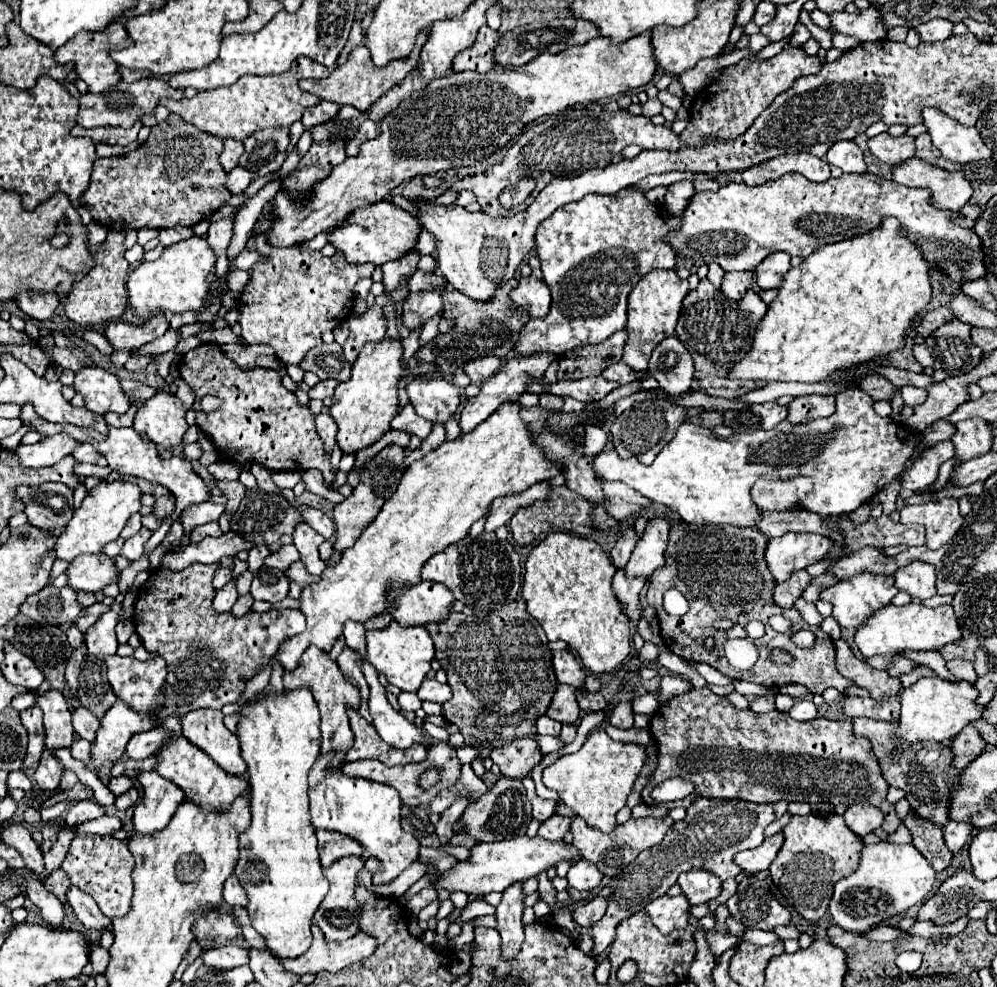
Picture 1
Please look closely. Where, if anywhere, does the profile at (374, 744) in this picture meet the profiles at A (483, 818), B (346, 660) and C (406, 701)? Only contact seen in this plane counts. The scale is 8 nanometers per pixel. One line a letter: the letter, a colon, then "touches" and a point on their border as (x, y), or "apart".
A: apart
B: touches (363, 717)
C: apart

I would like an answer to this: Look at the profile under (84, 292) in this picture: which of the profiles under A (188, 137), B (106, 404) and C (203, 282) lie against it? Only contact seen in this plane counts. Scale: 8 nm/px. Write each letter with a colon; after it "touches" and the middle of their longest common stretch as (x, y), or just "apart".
A: touches (116, 230)
B: apart
C: touches (125, 284)

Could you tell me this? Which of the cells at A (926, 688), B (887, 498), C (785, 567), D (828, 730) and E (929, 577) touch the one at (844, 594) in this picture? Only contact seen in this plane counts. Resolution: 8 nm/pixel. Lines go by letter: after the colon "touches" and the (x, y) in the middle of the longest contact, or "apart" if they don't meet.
A: apart
B: apart
C: apart
D: apart
E: touches (894, 583)

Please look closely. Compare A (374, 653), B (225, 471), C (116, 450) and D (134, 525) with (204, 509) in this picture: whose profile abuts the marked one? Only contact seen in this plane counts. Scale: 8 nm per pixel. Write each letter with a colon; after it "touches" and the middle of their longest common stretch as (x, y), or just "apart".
A: apart
B: apart
C: touches (193, 504)
D: apart

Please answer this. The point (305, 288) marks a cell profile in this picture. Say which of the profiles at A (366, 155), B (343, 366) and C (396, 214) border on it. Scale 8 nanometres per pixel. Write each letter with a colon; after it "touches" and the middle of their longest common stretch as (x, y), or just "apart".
A: touches (269, 230)
B: touches (309, 350)
C: touches (352, 263)

